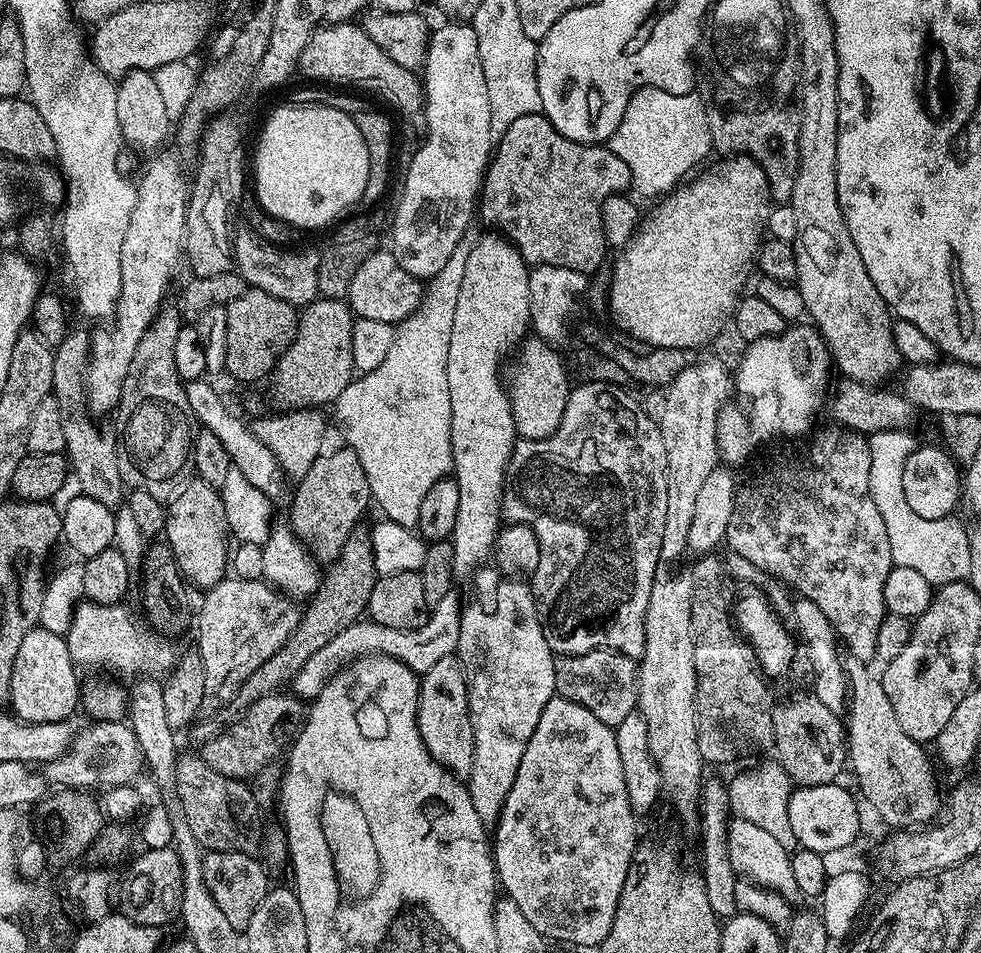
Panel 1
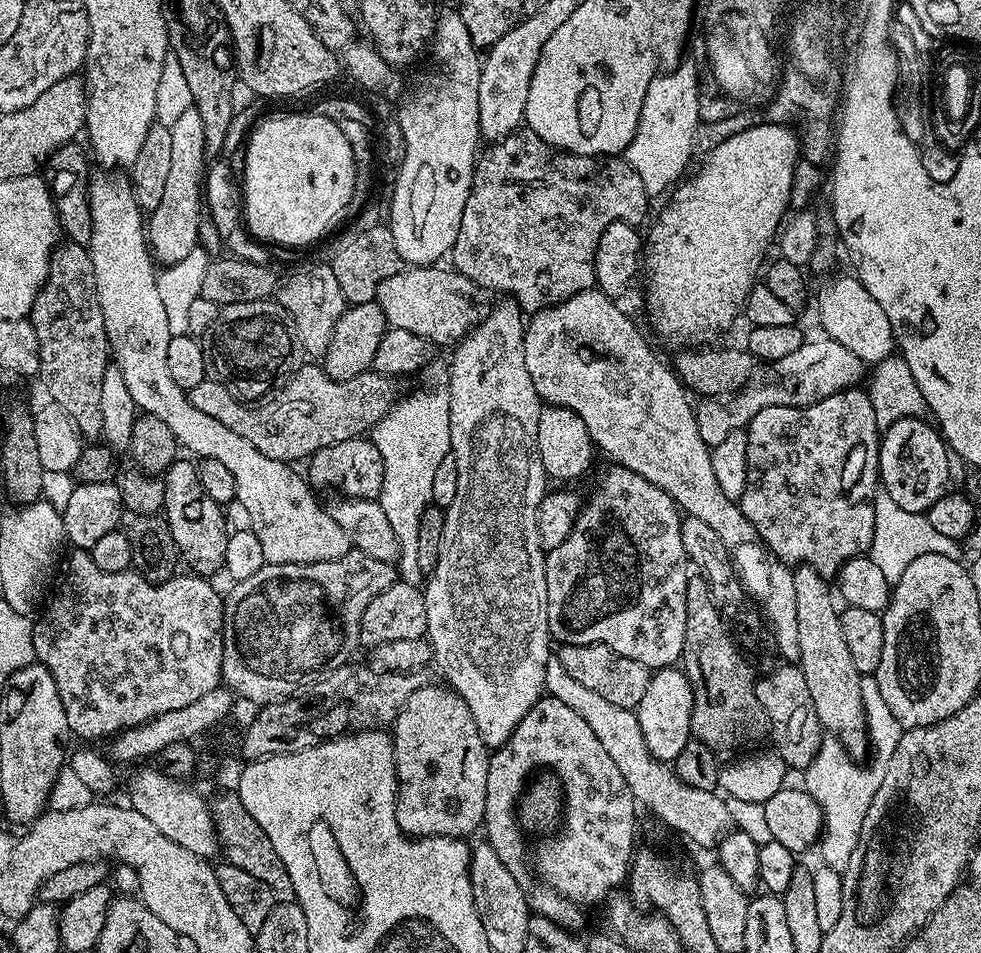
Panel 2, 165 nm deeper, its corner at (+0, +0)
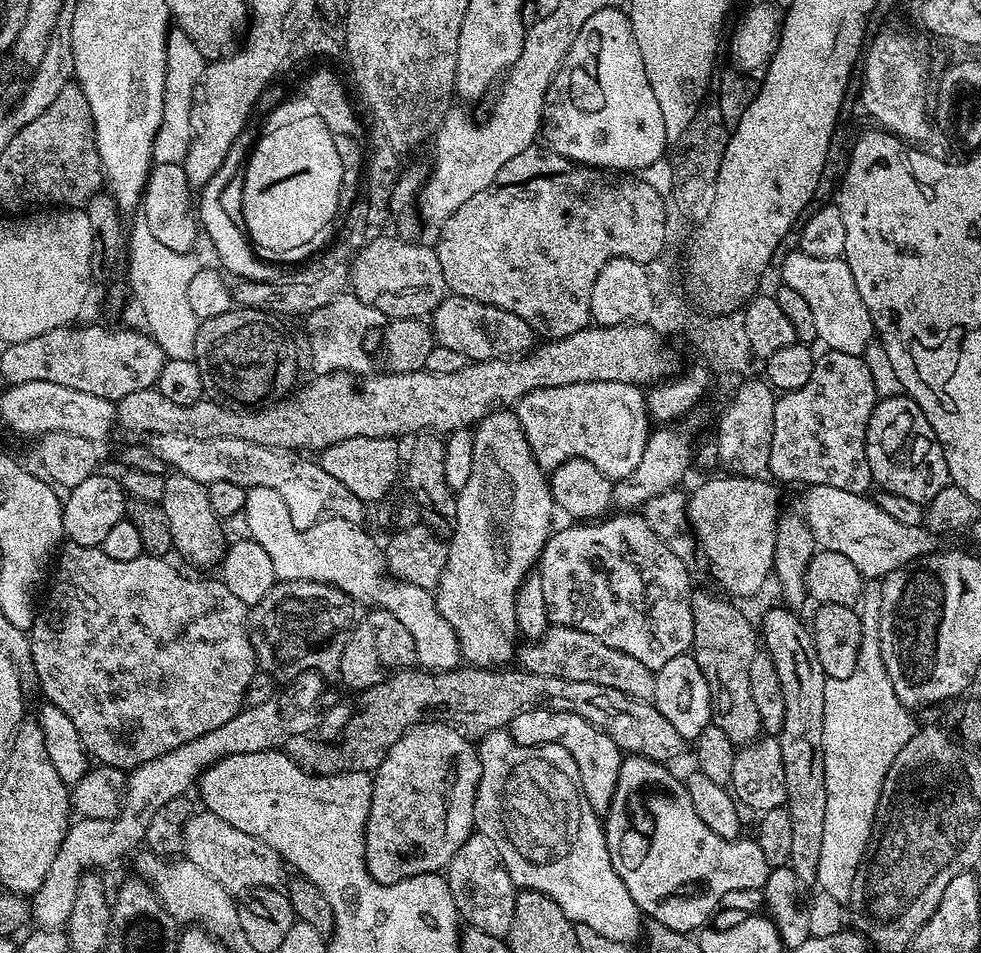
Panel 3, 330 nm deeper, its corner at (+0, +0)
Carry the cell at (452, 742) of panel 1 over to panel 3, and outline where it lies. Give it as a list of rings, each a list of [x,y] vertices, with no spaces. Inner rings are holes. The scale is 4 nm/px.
[[[432,718],[406,730],[406,734],[390,746],[390,754],[386,754],[382,766],[378,766],[372,776],[370,814],[364,831],[364,861],[368,873],[379,884],[396,884],[411,876],[447,869],[454,854],[462,850],[475,829],[474,802],[480,781],[477,745],[459,727],[448,722],[439,724],[436,720],[439,719]]]

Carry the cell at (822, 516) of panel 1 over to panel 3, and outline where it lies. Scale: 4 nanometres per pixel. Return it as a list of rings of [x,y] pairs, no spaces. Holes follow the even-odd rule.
[[[831,350],[821,353],[816,356],[814,370],[806,381],[806,386],[776,397],[767,475],[776,482],[785,480],[788,484],[804,484],[803,486],[838,486],[838,490],[864,494],[869,491],[867,488],[874,484],[870,462],[866,458],[866,434],[870,414],[878,403],[870,369],[863,356]]]

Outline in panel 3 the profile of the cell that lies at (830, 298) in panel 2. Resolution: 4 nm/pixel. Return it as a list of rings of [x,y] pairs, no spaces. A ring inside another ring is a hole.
[[[793,250],[780,264],[780,280],[790,290],[798,290],[802,298],[810,306],[814,314],[814,326],[818,326],[818,340],[825,349],[863,356],[867,344],[874,339],[874,329],[870,310],[866,310],[866,302],[862,302],[862,294],[858,294],[858,286],[854,282],[854,274],[850,274],[850,266],[842,258],[810,258],[810,254]]]

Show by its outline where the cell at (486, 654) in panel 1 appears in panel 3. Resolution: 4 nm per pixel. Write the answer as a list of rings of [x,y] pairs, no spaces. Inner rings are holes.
[[[493,410],[487,416],[483,416],[479,424],[475,425],[472,432],[472,441],[474,442],[474,467],[470,469],[470,482],[466,482],[466,486],[462,486],[462,490],[458,493],[456,501],[458,502],[458,518],[456,525],[450,537],[448,544],[448,557],[446,558],[446,570],[440,579],[440,587],[435,589],[434,595],[436,598],[436,608],[442,614],[442,618],[446,618],[446,622],[450,622],[450,626],[454,630],[454,634],[460,643],[461,657],[469,665],[477,668],[495,668],[503,669],[505,666],[513,663],[514,657],[518,652],[518,643],[516,638],[521,635],[519,624],[515,618],[515,602],[516,595],[519,593],[520,587],[527,579],[529,573],[537,567],[542,550],[546,546],[548,537],[554,531],[552,525],[552,512],[554,513],[554,505],[552,502],[552,489],[549,481],[546,479],[545,469],[540,467],[538,461],[532,457],[531,447],[529,446],[526,434],[520,425],[519,418],[515,411],[512,410]]]

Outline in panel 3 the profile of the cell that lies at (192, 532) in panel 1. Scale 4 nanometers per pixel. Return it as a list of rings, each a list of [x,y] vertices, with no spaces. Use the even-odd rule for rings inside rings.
[[[173,471],[164,476],[164,499],[166,519],[170,521],[170,538],[173,549],[184,560],[197,564],[200,568],[212,568],[223,565],[224,554],[228,551],[229,537],[224,525],[210,510],[210,498],[205,485],[194,482],[194,478],[186,478],[186,474]]]

